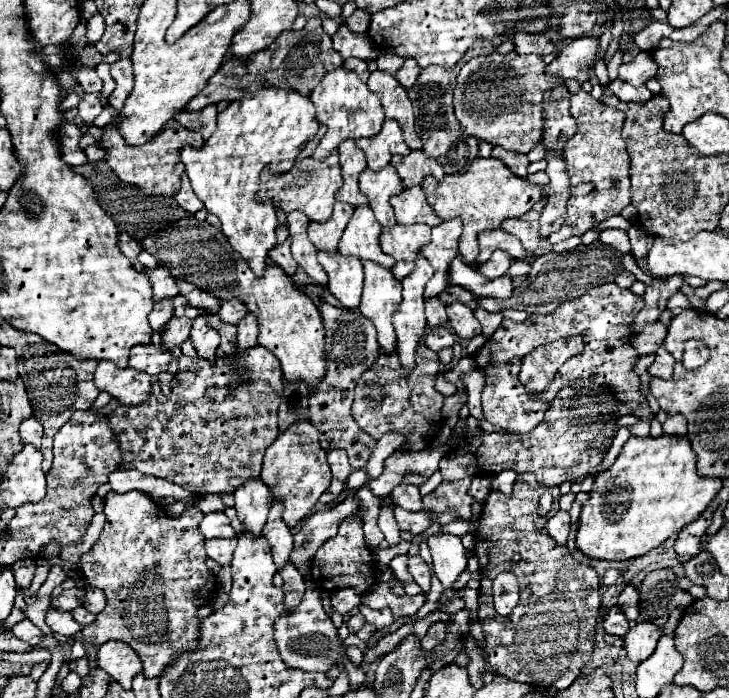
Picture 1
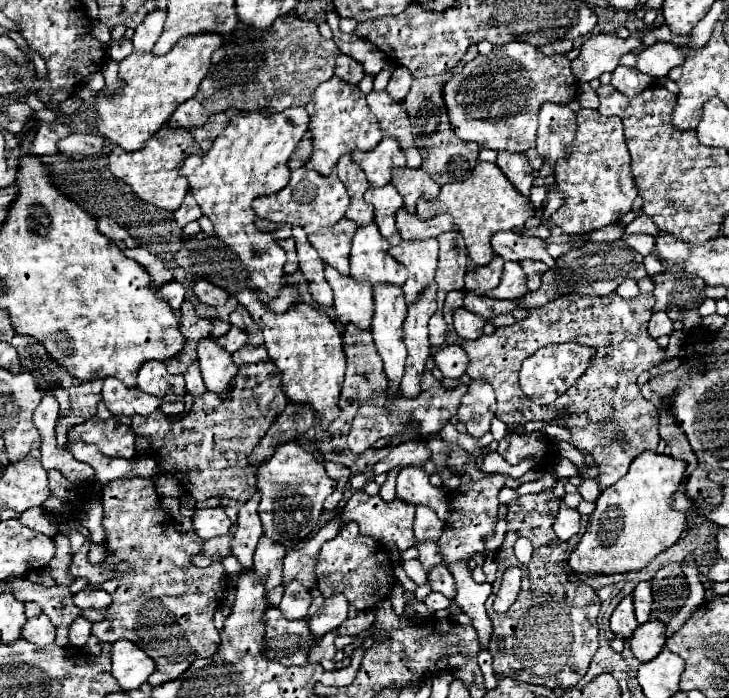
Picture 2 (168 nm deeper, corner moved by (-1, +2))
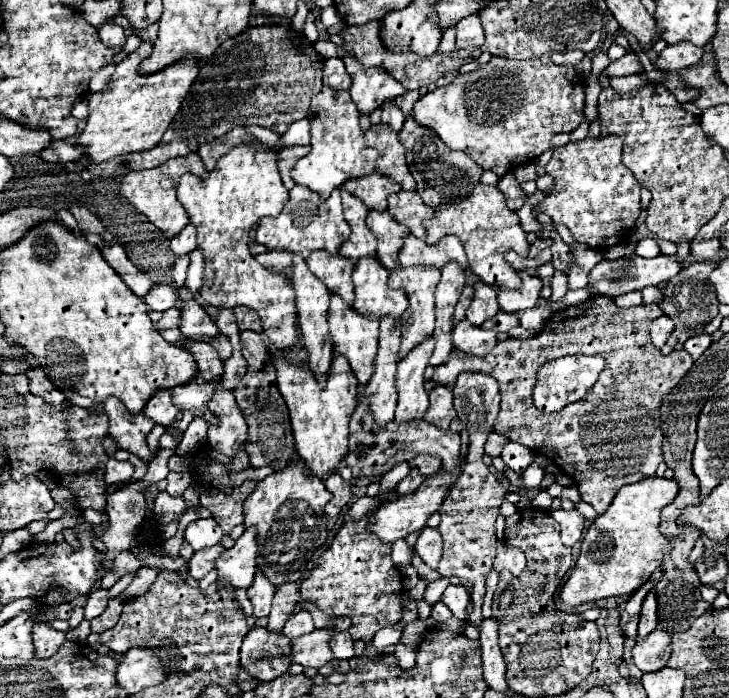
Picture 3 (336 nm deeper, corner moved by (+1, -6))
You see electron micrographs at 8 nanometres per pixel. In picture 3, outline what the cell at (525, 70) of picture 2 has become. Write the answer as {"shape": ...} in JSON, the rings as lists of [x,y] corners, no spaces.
{"shape":[[[548,55],[528,61],[492,57],[486,65],[478,65],[478,69],[458,75],[452,83],[428,91],[418,99],[412,115],[420,125],[432,127],[450,149],[474,155],[474,161],[482,165],[482,169],[490,169],[502,177],[514,167],[534,161],[540,153],[544,153],[550,147],[550,139],[554,133],[574,131],[582,123],[584,81],[574,67],[554,65]]]}

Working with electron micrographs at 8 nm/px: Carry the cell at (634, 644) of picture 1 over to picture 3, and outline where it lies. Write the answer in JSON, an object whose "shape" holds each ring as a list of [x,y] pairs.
{"shape":[[[654,629],[646,639],[634,645],[632,659],[644,673],[658,671],[670,657],[670,635],[664,629]]]}

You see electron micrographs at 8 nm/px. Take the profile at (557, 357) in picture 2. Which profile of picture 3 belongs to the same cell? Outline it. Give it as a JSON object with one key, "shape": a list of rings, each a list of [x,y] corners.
{"shape":[[[566,355],[566,357],[558,357],[554,361],[544,363],[538,369],[536,385],[532,389],[534,407],[538,405],[540,411],[560,411],[568,403],[580,401],[588,393],[588,389],[596,383],[602,369],[604,369],[604,359],[594,357],[594,355],[592,357],[590,355]]]}

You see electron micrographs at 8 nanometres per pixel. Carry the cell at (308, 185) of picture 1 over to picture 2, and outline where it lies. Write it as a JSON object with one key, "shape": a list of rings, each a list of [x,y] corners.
{"shape":[[[300,167],[292,171],[290,183],[280,193],[270,197],[258,197],[252,203],[252,209],[260,219],[268,219],[274,223],[288,223],[292,227],[298,225],[298,227],[304,227],[306,233],[310,235],[322,227],[336,225],[336,221],[344,217],[348,205],[350,205],[350,197],[346,193],[346,187],[338,179],[336,171],[332,171],[328,177],[322,177],[312,169]]]}

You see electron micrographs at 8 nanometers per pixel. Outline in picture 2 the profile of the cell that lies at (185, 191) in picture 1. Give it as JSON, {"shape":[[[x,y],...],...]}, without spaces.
{"shape":[[[188,193],[186,199],[184,199],[184,203],[182,203],[182,209],[174,213],[174,219],[176,219],[176,223],[178,223],[180,227],[186,227],[190,221],[196,221],[196,219],[200,219],[200,217],[202,217],[202,211],[200,211],[200,207],[196,205],[194,197]]]}

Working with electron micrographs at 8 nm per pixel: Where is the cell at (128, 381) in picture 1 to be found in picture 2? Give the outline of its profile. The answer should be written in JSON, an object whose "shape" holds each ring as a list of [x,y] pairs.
{"shape":[[[108,377],[108,379],[104,379],[102,401],[112,415],[126,415],[126,417],[144,415],[144,417],[148,417],[166,399],[148,395],[142,389],[136,389],[136,387],[130,389],[120,379]]]}

